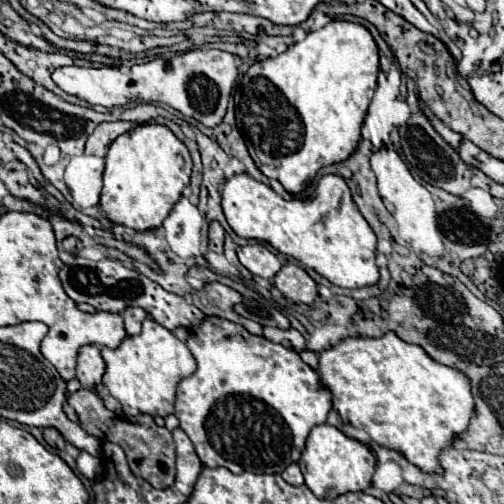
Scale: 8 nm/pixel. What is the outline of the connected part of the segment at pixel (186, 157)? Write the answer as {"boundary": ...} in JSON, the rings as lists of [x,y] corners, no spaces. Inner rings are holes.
{"boundary":[[[140,124],[118,136],[106,154],[100,206],[110,222],[124,224],[132,230],[158,228],[180,200],[184,186],[188,186],[190,170],[190,152],[170,128],[164,124]]]}

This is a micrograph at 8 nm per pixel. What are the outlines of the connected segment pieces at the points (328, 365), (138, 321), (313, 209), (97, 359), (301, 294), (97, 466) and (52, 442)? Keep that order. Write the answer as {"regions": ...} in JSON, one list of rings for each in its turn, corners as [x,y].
{"regions":[[[[394,332],[382,338],[346,336],[318,356],[320,382],[332,392],[332,408],[340,418],[366,430],[376,444],[400,450],[424,472],[442,472],[438,452],[474,416],[470,382],[462,372],[434,362],[420,346],[402,342]]],[[[142,308],[124,310],[124,312],[122,312],[122,318],[124,318],[124,324],[126,324],[126,332],[128,332],[128,334],[138,334],[138,332],[140,332],[140,326],[142,326],[142,320],[144,320],[146,316],[148,316],[148,314],[146,314]]],[[[242,172],[242,174],[236,174],[236,176],[232,176],[232,178],[228,178],[224,182],[222,210],[224,210],[224,216],[226,216],[228,224],[230,224],[230,228],[238,236],[256,238],[256,240],[264,240],[264,242],[272,244],[278,252],[300,260],[304,266],[314,268],[320,276],[324,276],[326,280],[330,280],[336,286],[362,288],[362,286],[372,286],[372,284],[376,284],[380,280],[378,266],[374,262],[376,234],[372,232],[368,222],[358,212],[352,196],[350,196],[350,188],[346,186],[344,178],[338,176],[338,174],[322,176],[318,186],[316,186],[314,196],[308,198],[308,200],[298,200],[298,198],[284,200],[270,186],[266,186],[266,184],[250,178],[246,172]]],[[[82,346],[82,350],[78,350],[78,364],[76,364],[76,376],[82,388],[92,388],[94,384],[102,382],[102,374],[104,374],[104,360],[100,356],[100,348]]],[[[286,264],[274,276],[274,286],[292,302],[312,304],[318,296],[316,282],[308,276],[308,272],[296,264]]],[[[80,452],[80,456],[76,458],[76,466],[88,480],[98,480],[104,474],[104,466],[102,466],[100,458],[96,458],[88,452]]],[[[44,428],[44,440],[48,442],[48,446],[52,446],[52,448],[56,448],[56,450],[64,450],[66,440],[60,436],[58,430],[54,430],[54,428]]]]}

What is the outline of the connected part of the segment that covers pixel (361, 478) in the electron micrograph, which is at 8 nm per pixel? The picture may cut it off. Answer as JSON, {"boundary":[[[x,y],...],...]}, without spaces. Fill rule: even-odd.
{"boundary":[[[320,424],[310,430],[308,440],[306,440],[306,448],[302,450],[302,458],[298,460],[298,466],[302,468],[306,486],[318,498],[336,498],[344,492],[366,490],[372,484],[376,458],[362,442],[348,438],[336,426]]]}

